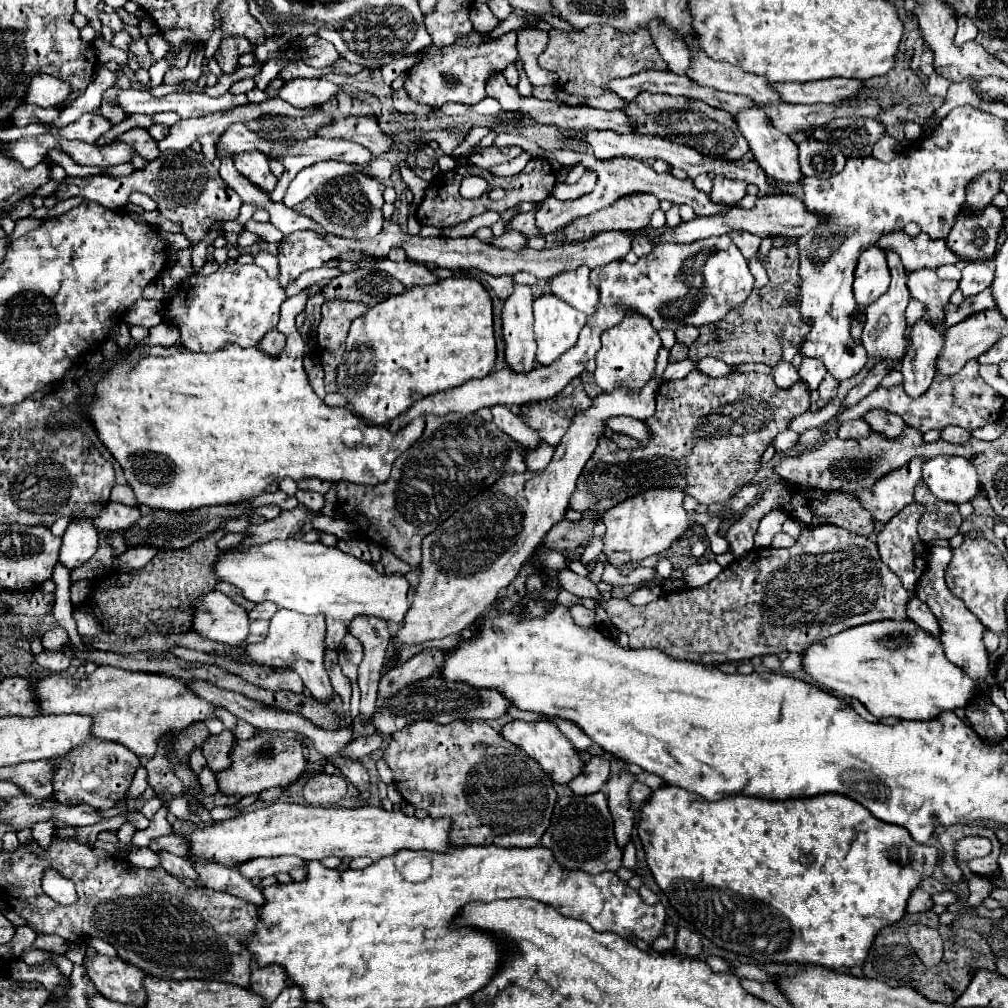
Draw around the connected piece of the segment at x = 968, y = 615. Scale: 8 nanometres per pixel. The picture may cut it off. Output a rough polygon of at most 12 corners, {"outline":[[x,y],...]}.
{"outline":[[932,546],[916,596],[940,624],[946,658],[988,676],[982,622],[956,598],[944,570],[950,548]]}

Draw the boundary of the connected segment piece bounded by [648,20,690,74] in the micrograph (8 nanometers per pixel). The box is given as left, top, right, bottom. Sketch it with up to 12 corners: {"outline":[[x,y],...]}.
{"outline":[[660,20],[648,24],[654,46],[674,74],[690,66],[690,48]]}

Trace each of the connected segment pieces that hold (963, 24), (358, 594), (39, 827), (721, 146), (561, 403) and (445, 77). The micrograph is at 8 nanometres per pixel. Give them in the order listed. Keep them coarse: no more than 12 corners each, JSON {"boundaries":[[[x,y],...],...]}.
{"boundaries":[[[968,16],[958,18],[958,42],[974,40],[978,28]],[[272,540],[218,554],[244,598],[326,614],[338,648],[354,616],[400,624],[402,574],[322,542]],[[52,822],[34,824],[32,834],[42,850],[54,838]],[[642,92],[626,108],[638,134],[706,156],[748,152],[734,116],[700,100]],[[574,378],[556,398],[520,406],[520,416],[556,446],[592,398]],[[472,30],[416,52],[414,102],[472,106],[518,60],[516,32]]]}

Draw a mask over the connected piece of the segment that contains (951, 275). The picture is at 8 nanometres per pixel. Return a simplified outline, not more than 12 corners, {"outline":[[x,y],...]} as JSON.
{"outline":[[940,266],[936,274],[944,280],[960,278],[962,266]]}

